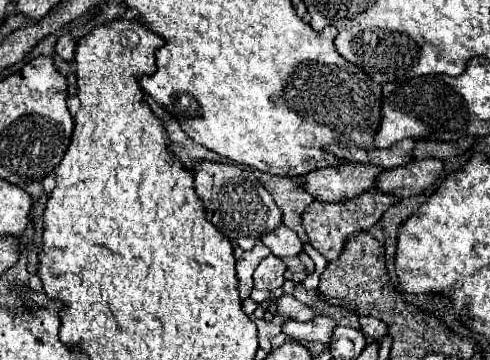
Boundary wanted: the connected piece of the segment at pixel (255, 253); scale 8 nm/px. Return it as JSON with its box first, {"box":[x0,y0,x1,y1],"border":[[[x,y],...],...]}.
{"box":[236,242,272,300],"border":[[[256,242],[256,246],[248,252],[242,254],[242,258],[238,258],[236,262],[236,272],[238,272],[238,280],[240,280],[240,298],[246,300],[250,298],[250,292],[254,290],[254,284],[252,284],[252,274],[256,270],[256,266],[266,258],[270,256],[272,252],[262,244],[262,242]]]}

